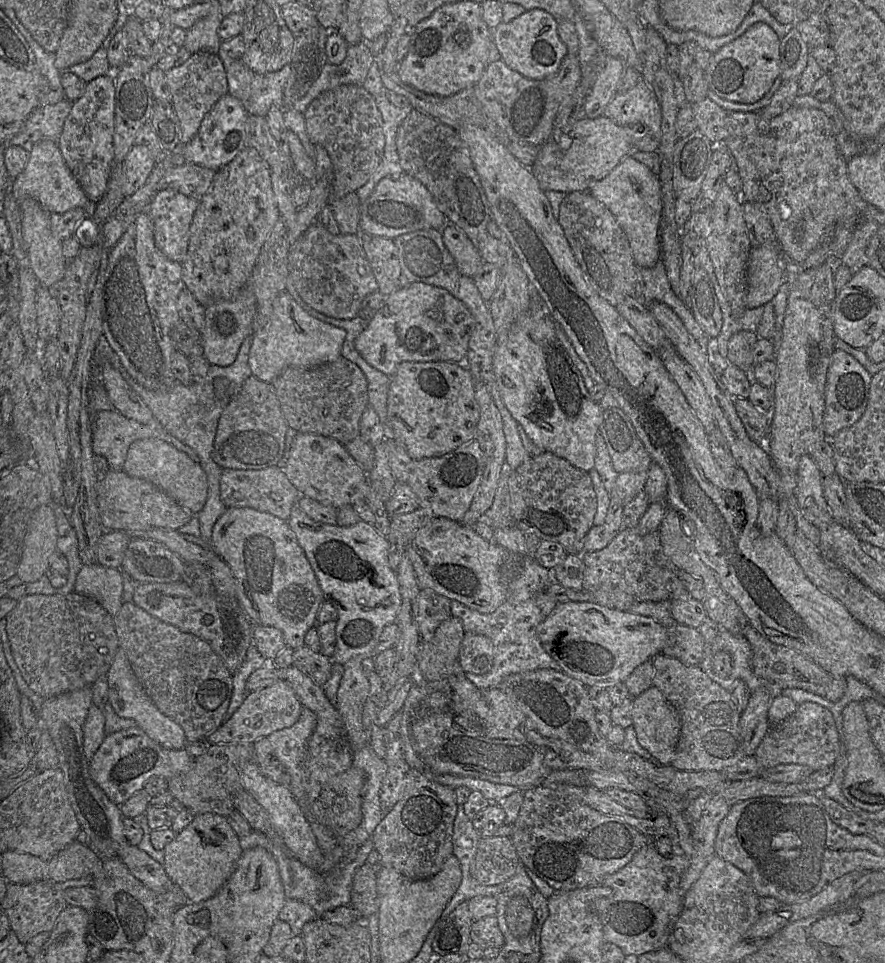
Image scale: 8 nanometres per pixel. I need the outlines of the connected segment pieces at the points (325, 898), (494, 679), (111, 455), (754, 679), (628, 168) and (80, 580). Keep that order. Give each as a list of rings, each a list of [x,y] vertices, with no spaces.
[[[252,831],[249,835],[240,837],[239,841],[242,850],[248,850],[257,846],[268,850],[278,864],[286,898],[299,900],[308,904],[316,911],[318,917],[328,910],[332,910],[339,906],[350,905],[351,889],[355,872],[365,863],[369,864],[377,874],[383,867],[379,852],[376,849],[373,849],[374,845],[372,839],[367,840],[359,847],[354,861],[339,863],[331,872],[326,874],[322,874],[307,867],[294,857],[279,835],[268,837],[261,832]]]
[[[519,552],[505,553],[501,566],[501,583],[506,589],[504,602],[491,613],[481,613],[457,600],[451,600],[452,616],[458,617],[464,630],[488,637],[494,647],[494,663],[485,674],[466,673],[467,678],[480,690],[499,686],[511,674],[553,669],[561,671],[559,663],[543,648],[537,635],[537,627],[559,604],[549,594],[550,587],[557,583],[552,569],[541,566],[534,555]]]
[[[116,409],[97,412],[94,415],[92,412],[93,451],[95,455],[104,456],[108,460],[111,469],[114,471],[123,470],[129,448],[133,442],[135,442],[136,440],[150,438],[168,442],[187,453],[195,461],[200,462],[200,458],[194,449],[171,435],[156,419],[148,424],[141,424],[133,419],[124,416]]]
[[[720,628],[716,638],[711,642],[713,655],[716,652],[727,652],[732,658],[732,671],[727,678],[721,678],[716,674],[716,683],[730,693],[737,681],[742,680],[750,692],[757,688],[765,688],[771,698],[781,695],[782,689],[775,684],[757,677],[751,667],[752,650],[747,639],[742,634],[733,634]]]
[[[631,156],[624,157],[603,179],[593,183],[588,192],[603,203],[625,232],[638,268],[654,266],[661,259],[658,234],[662,216],[661,184],[658,176]]]
[[[100,564],[84,565],[75,583],[76,593],[96,600],[113,617],[124,603],[123,589],[122,570]]]

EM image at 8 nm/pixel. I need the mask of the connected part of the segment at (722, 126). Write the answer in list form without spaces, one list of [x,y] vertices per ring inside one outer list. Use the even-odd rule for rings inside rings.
[[[708,97],[691,104],[691,107],[697,130],[712,144],[723,144],[726,137],[726,111]]]

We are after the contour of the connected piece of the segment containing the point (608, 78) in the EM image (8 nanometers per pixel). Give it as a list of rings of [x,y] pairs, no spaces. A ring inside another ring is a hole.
[[[606,55],[605,62],[585,99],[583,116],[597,118],[604,114],[606,105],[617,92],[617,84],[624,69],[624,63],[613,56]]]

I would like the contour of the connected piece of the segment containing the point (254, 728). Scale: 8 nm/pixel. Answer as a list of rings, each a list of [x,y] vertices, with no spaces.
[[[279,679],[269,687],[248,693],[246,699],[233,715],[227,721],[223,721],[206,740],[212,745],[254,743],[260,738],[268,737],[276,731],[294,725],[300,718],[303,708],[291,684],[284,679]]]

